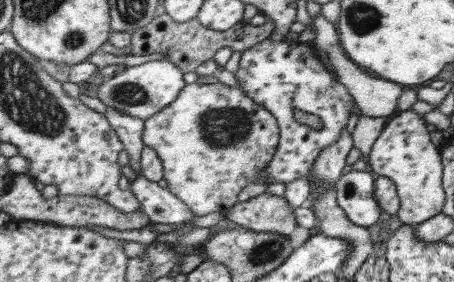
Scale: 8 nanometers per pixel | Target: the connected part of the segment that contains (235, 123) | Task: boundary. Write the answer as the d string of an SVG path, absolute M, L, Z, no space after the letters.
M187 84L178 101L162 113L145 121L143 141L153 148L164 164L164 176L168 188L186 202L193 213L207 216L213 212L226 213L239 203L239 192L257 182L260 174L271 164L280 142L278 119L267 108L259 106L254 98L239 87L214 84Z

